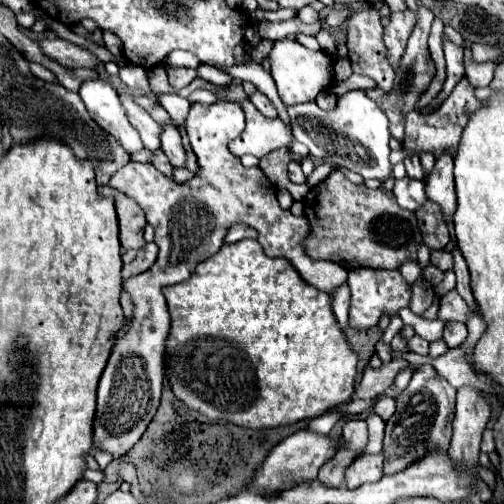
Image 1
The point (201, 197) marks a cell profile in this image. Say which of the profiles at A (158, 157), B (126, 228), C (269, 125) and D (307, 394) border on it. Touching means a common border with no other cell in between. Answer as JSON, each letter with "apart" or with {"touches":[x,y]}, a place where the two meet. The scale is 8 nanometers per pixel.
{"A":{"touches":[160,171]},"B":{"touches":[130,198]},"C":{"touches":[241,132]},"D":{"touches":[169,312]}}

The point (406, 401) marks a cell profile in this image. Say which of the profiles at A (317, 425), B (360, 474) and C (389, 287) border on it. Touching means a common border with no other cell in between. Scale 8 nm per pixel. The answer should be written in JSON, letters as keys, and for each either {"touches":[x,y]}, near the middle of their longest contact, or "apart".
{"A":"apart","B":{"touches":[383,463]},"C":"apart"}

